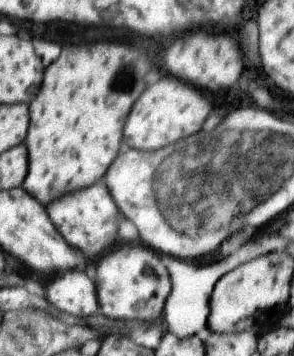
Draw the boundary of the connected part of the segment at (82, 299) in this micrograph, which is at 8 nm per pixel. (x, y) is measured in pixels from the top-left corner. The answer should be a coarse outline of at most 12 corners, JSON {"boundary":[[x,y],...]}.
{"boundary":[[81,271],[53,277],[49,305],[82,320],[98,318],[95,284]]}

